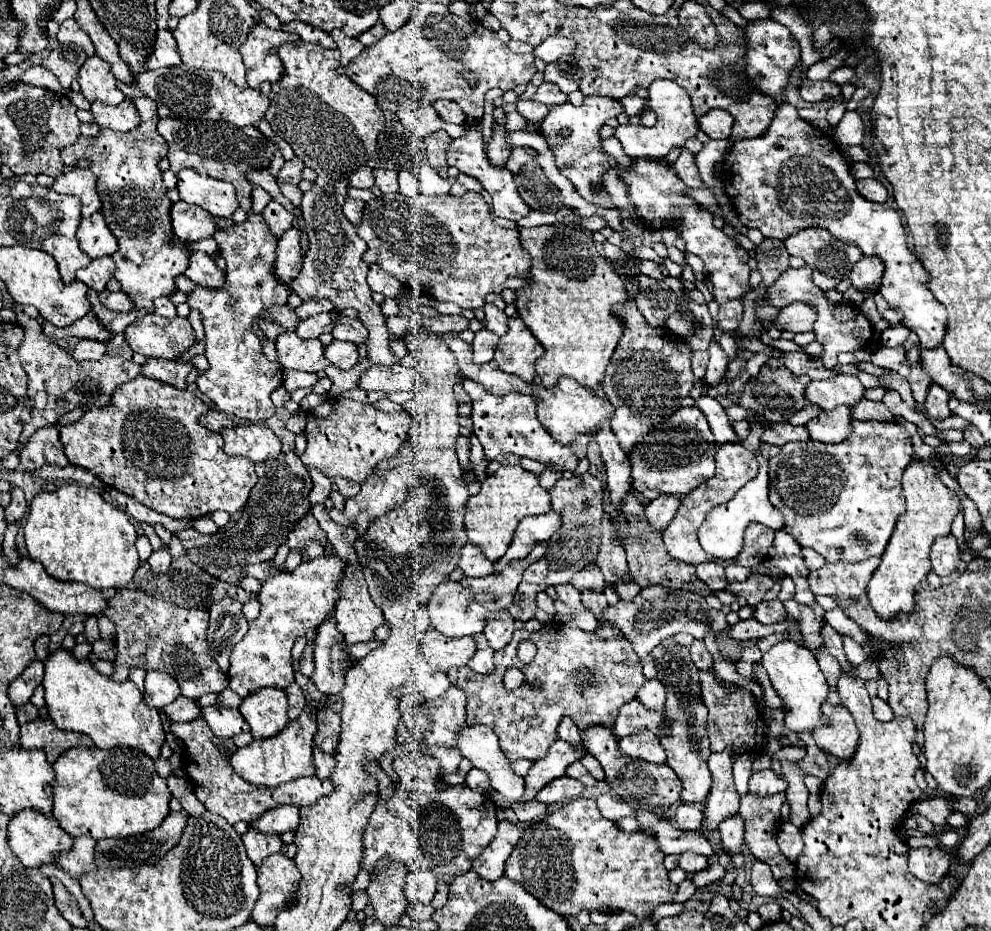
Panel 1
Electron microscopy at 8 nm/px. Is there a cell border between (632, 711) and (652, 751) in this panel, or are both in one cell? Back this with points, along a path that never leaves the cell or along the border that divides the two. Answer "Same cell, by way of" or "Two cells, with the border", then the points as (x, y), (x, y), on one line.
Two cells, with the border (618, 739), (622, 738), (623, 736), (628, 736), (642, 731), (651, 731), (652, 733), (655, 733), (658, 736), (658, 739), (660, 739)

